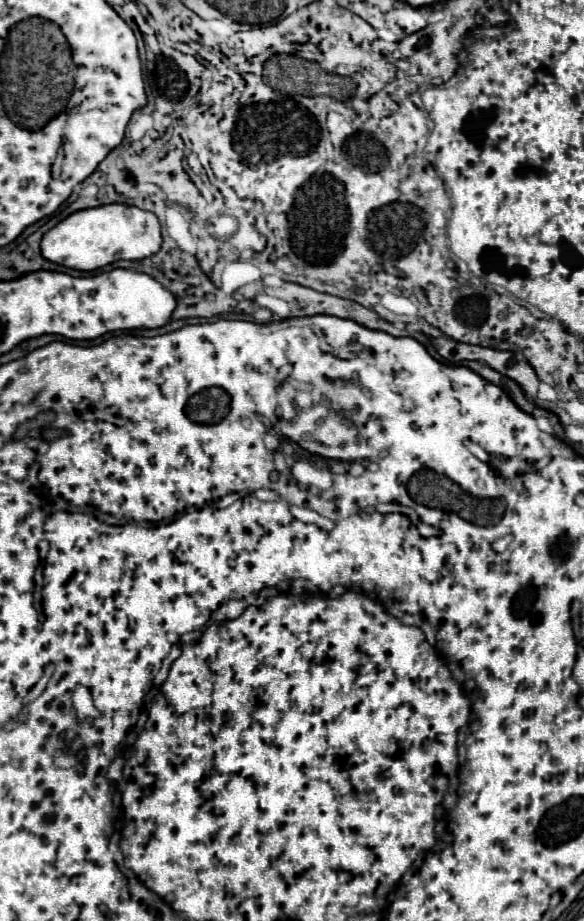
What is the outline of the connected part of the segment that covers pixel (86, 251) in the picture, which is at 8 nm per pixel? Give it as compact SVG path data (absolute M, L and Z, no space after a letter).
M107 204L69 214L41 240L41 254L67 268L91 272L117 260L143 260L161 248L161 226L153 212L127 204Z

